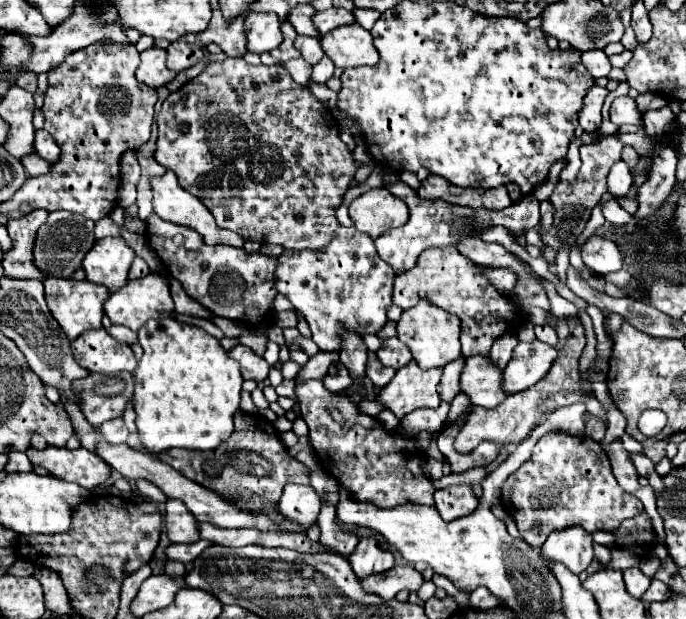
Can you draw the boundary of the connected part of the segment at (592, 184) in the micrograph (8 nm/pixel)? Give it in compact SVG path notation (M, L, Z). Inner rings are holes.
M637 131L637 133L631 133L631 135L621 135L621 137L615 137L615 135L607 135L605 139L601 139L597 145L583 145L579 151L581 151L581 169L577 173L577 179L573 183L569 181L559 181L549 197L549 201L553 203L555 207L555 221L553 221L553 227L543 235L543 243L545 245L551 245L553 249L561 249L565 245L571 247L571 265L575 267L585 267L579 259L579 247L577 247L577 237L583 233L585 229L585 223L589 221L591 217L591 211L595 205L599 205L603 193L607 191L607 173L611 169L613 163L617 163L621 159L621 149L623 145L633 145L639 155L643 157L651 157L651 151L653 151L653 143L655 139L651 135L647 135L645 131Z

